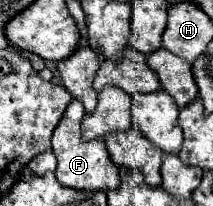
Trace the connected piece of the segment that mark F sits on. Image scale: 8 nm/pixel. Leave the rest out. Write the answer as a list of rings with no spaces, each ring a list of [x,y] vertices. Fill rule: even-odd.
[[[72,98],[68,104],[64,116],[60,118],[54,134],[52,134],[52,150],[58,158],[56,166],[56,178],[62,186],[68,188],[78,188],[78,190],[114,190],[120,186],[120,176],[118,176],[118,166],[110,160],[110,154],[106,150],[104,140],[92,140],[84,142],[80,136],[80,122],[84,116],[84,106],[80,100]]]

